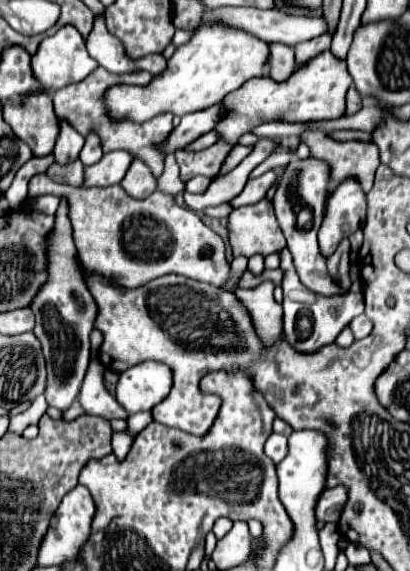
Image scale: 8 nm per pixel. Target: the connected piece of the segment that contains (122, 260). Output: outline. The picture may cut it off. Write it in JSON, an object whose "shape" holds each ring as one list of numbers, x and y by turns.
{"shape":[[41,173,29,181,28,195,44,194,67,197,73,241,81,263,89,271,97,271,123,287,139,287,169,273,191,277,215,287,221,287,229,277,223,239,203,225,191,209,179,207,169,193,157,189,145,199,133,199,121,185,83,189,55,183,51,177]]}

